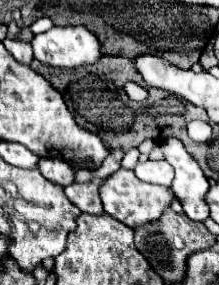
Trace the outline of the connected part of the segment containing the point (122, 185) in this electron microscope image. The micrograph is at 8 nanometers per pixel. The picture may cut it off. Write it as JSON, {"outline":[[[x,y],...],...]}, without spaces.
{"outline":[[[119,168],[117,172],[113,172],[101,186],[99,186],[99,194],[101,194],[101,200],[103,200],[103,206],[105,206],[105,212],[109,216],[113,216],[115,220],[131,226],[131,228],[137,228],[139,222],[151,222],[151,220],[157,220],[163,214],[165,208],[171,206],[171,200],[175,200],[173,192],[165,186],[153,186],[153,184],[147,184],[147,182],[141,182],[137,180],[137,176],[133,174],[133,170],[125,170],[125,168]]]}

